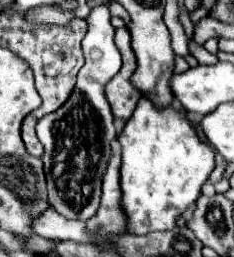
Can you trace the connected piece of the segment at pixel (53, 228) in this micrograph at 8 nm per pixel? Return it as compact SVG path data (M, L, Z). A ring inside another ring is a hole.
M48 207L42 215L38 215L32 223L30 223L34 235L46 237L46 239L86 239L86 227L82 221L72 221L72 219L64 219L62 215L58 215L52 207Z

